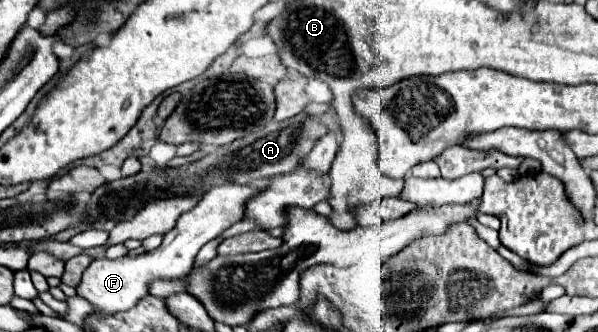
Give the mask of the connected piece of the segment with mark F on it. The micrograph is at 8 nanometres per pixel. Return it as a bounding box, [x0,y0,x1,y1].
[76,184,258,314]

